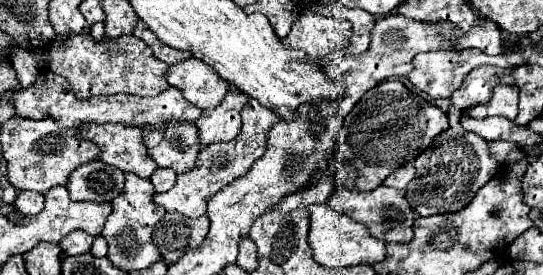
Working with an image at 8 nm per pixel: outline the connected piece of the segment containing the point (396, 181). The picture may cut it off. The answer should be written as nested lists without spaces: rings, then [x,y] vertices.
[[[405,163],[405,165],[399,167],[397,171],[393,171],[393,173],[383,181],[383,185],[385,185],[385,187],[393,187],[393,189],[405,189],[407,183],[413,179],[413,173],[415,173],[413,163]]]

